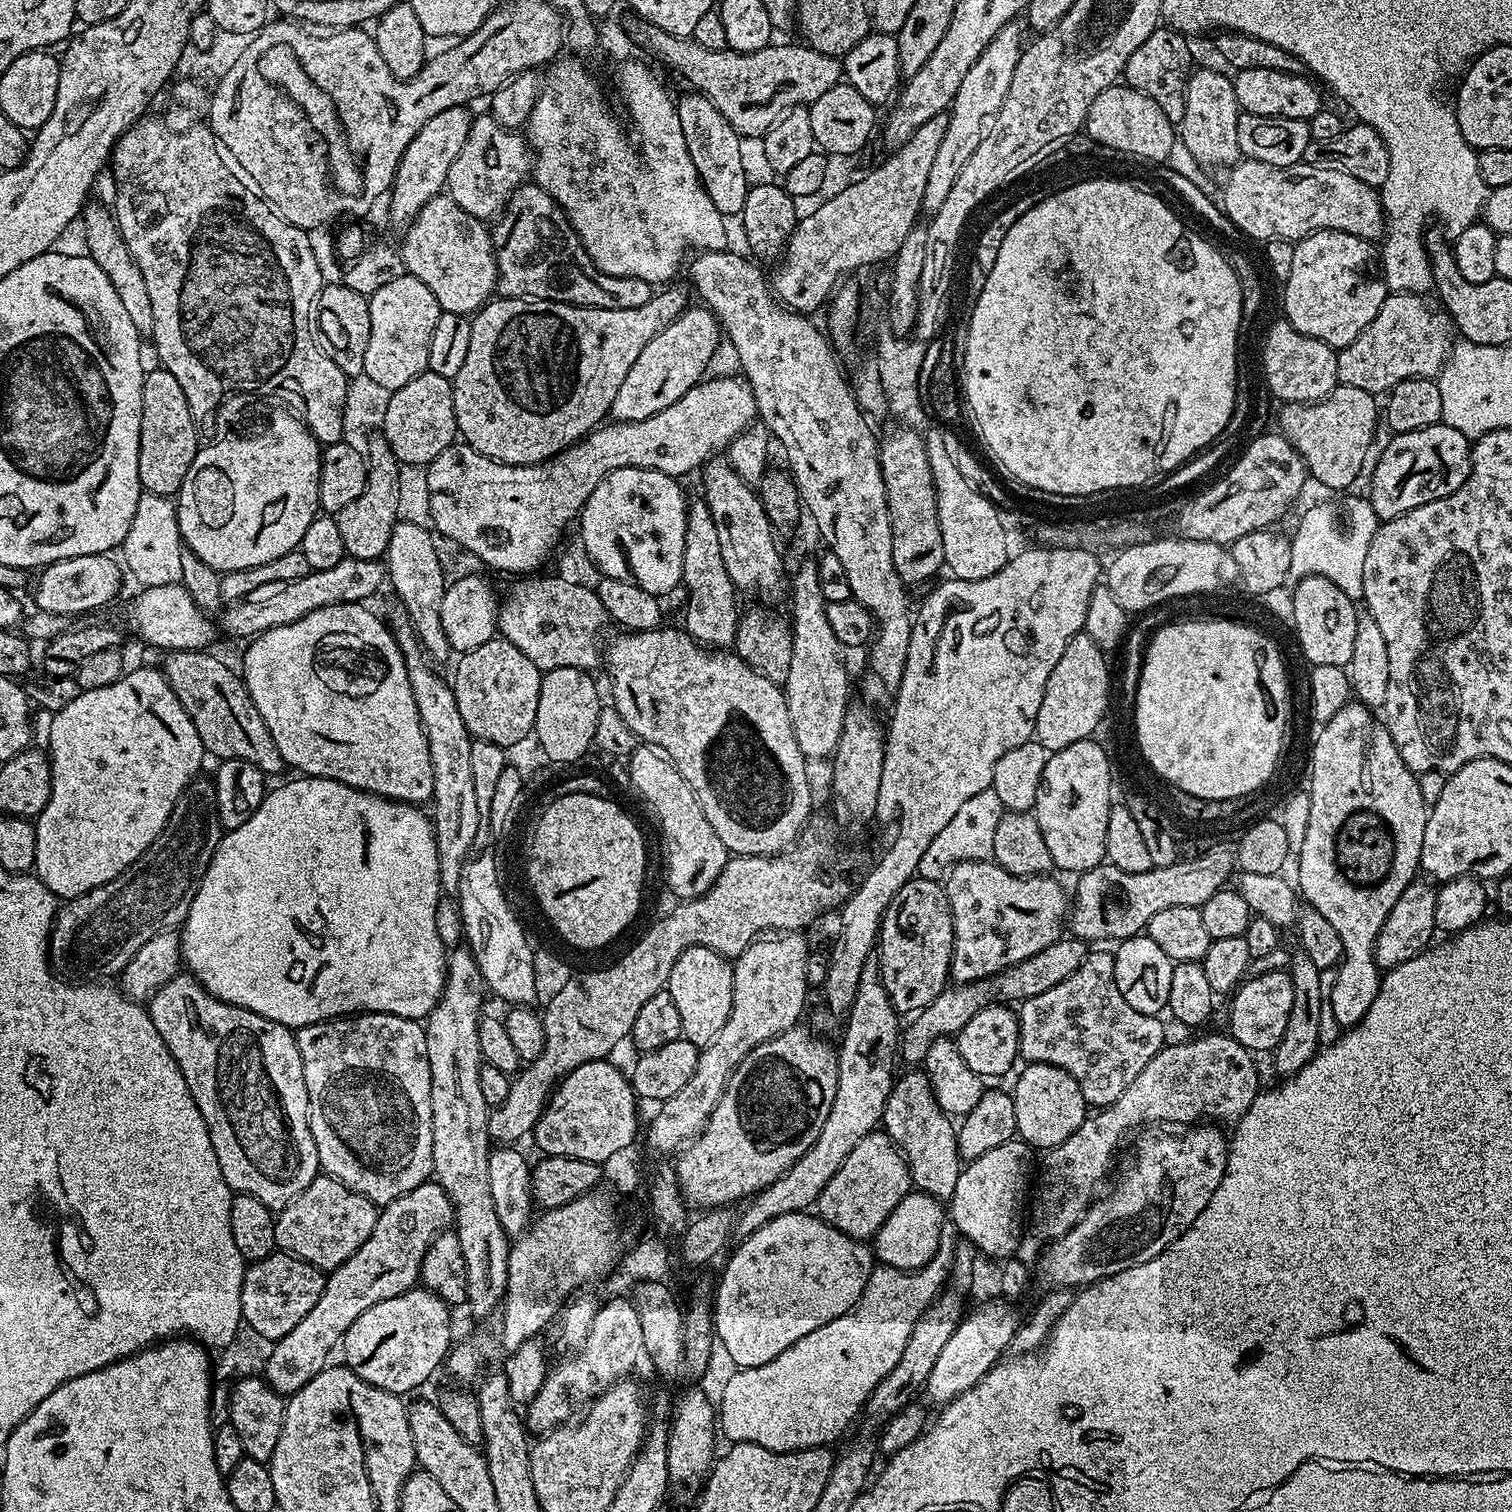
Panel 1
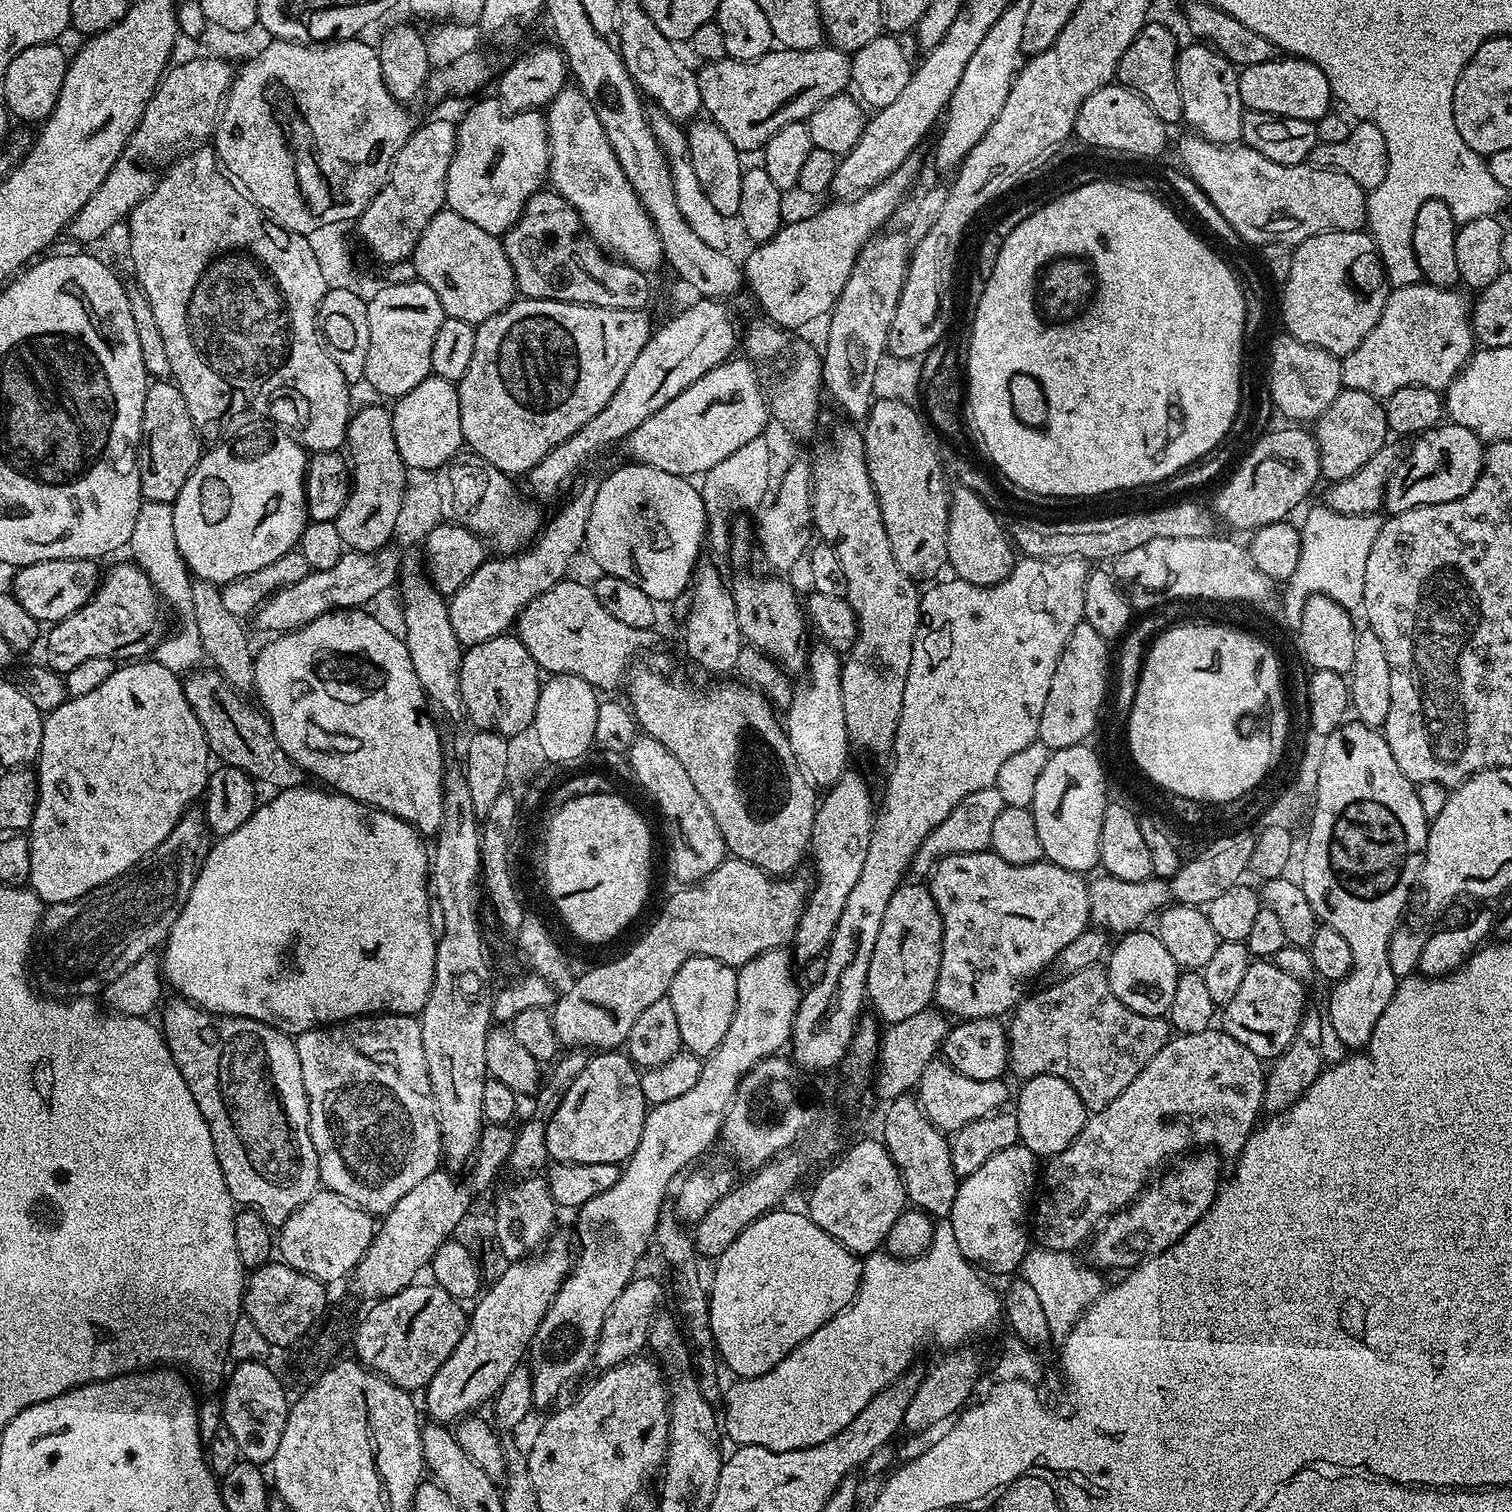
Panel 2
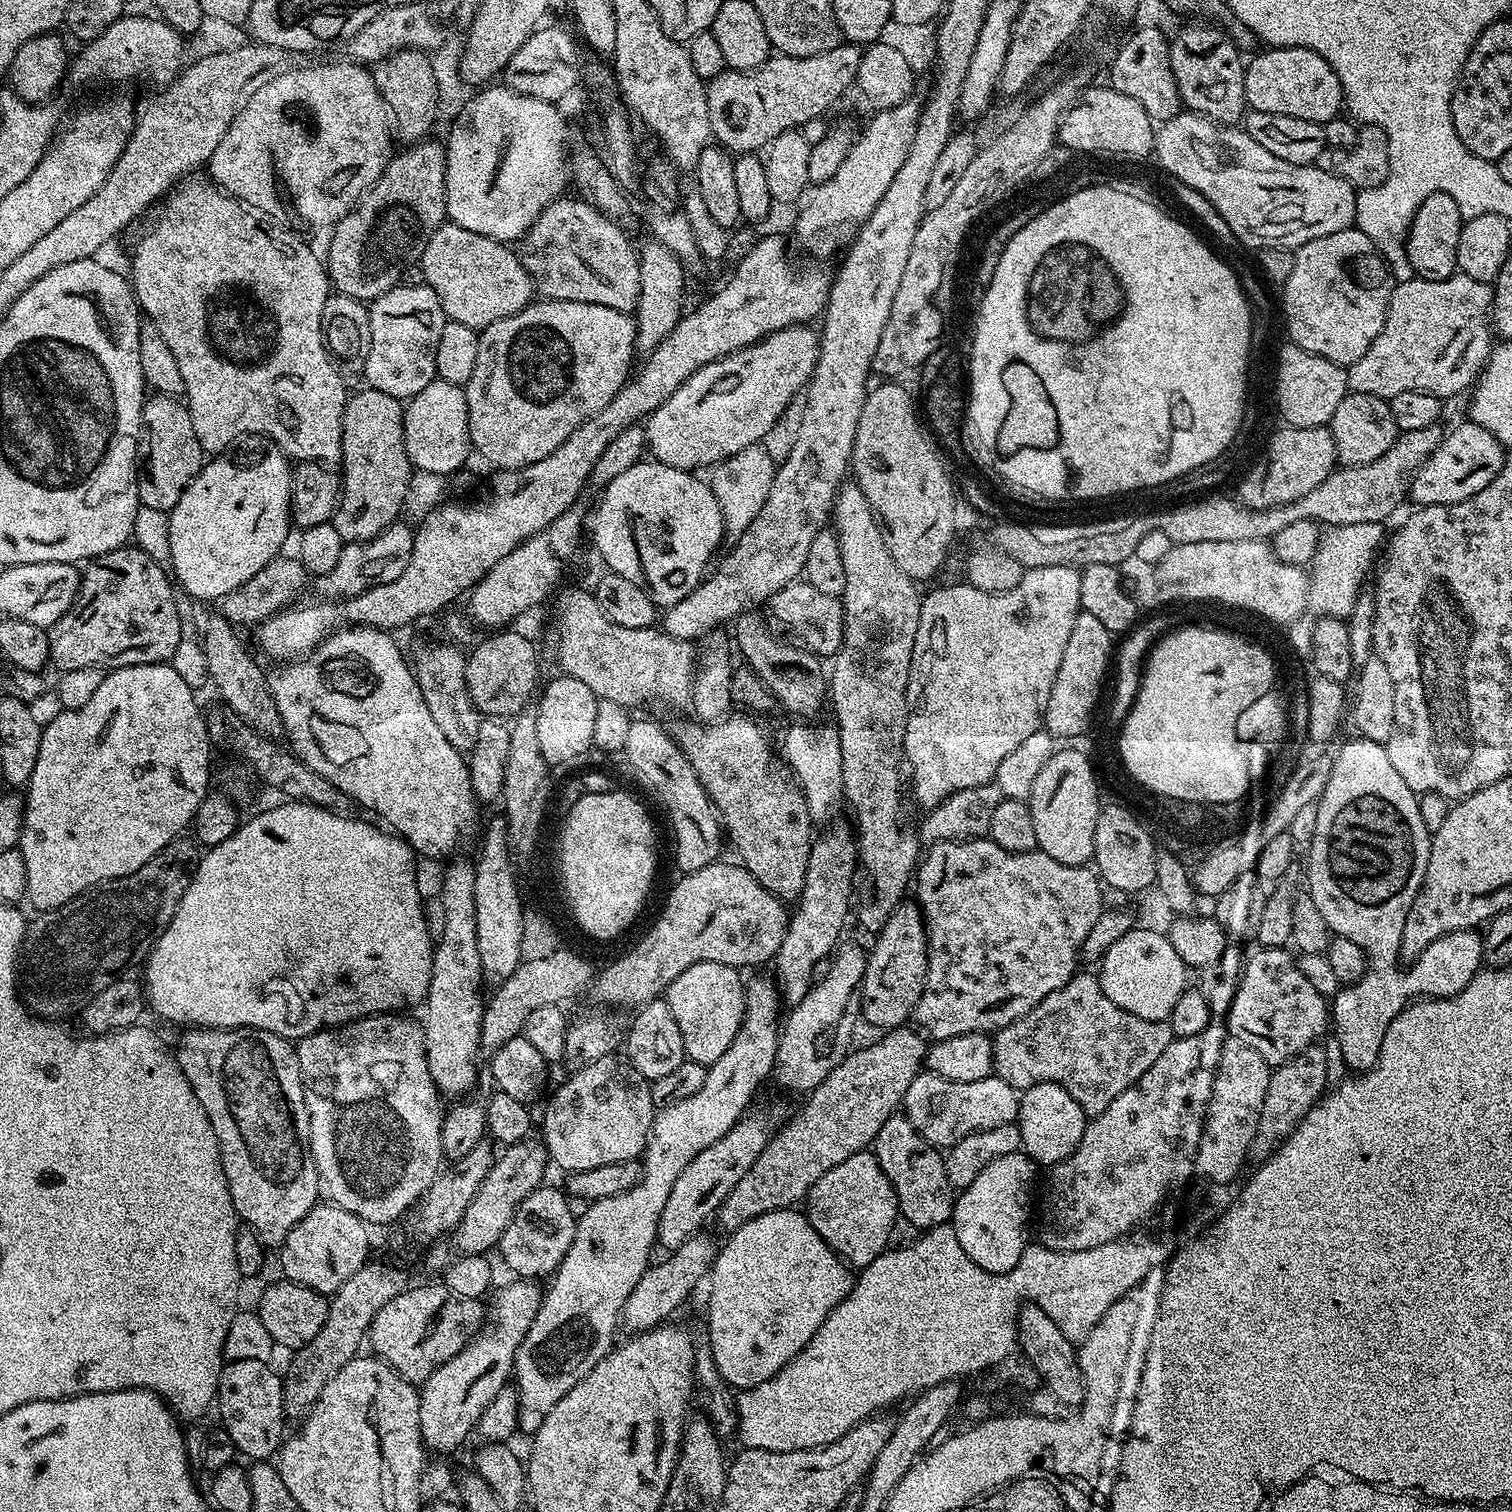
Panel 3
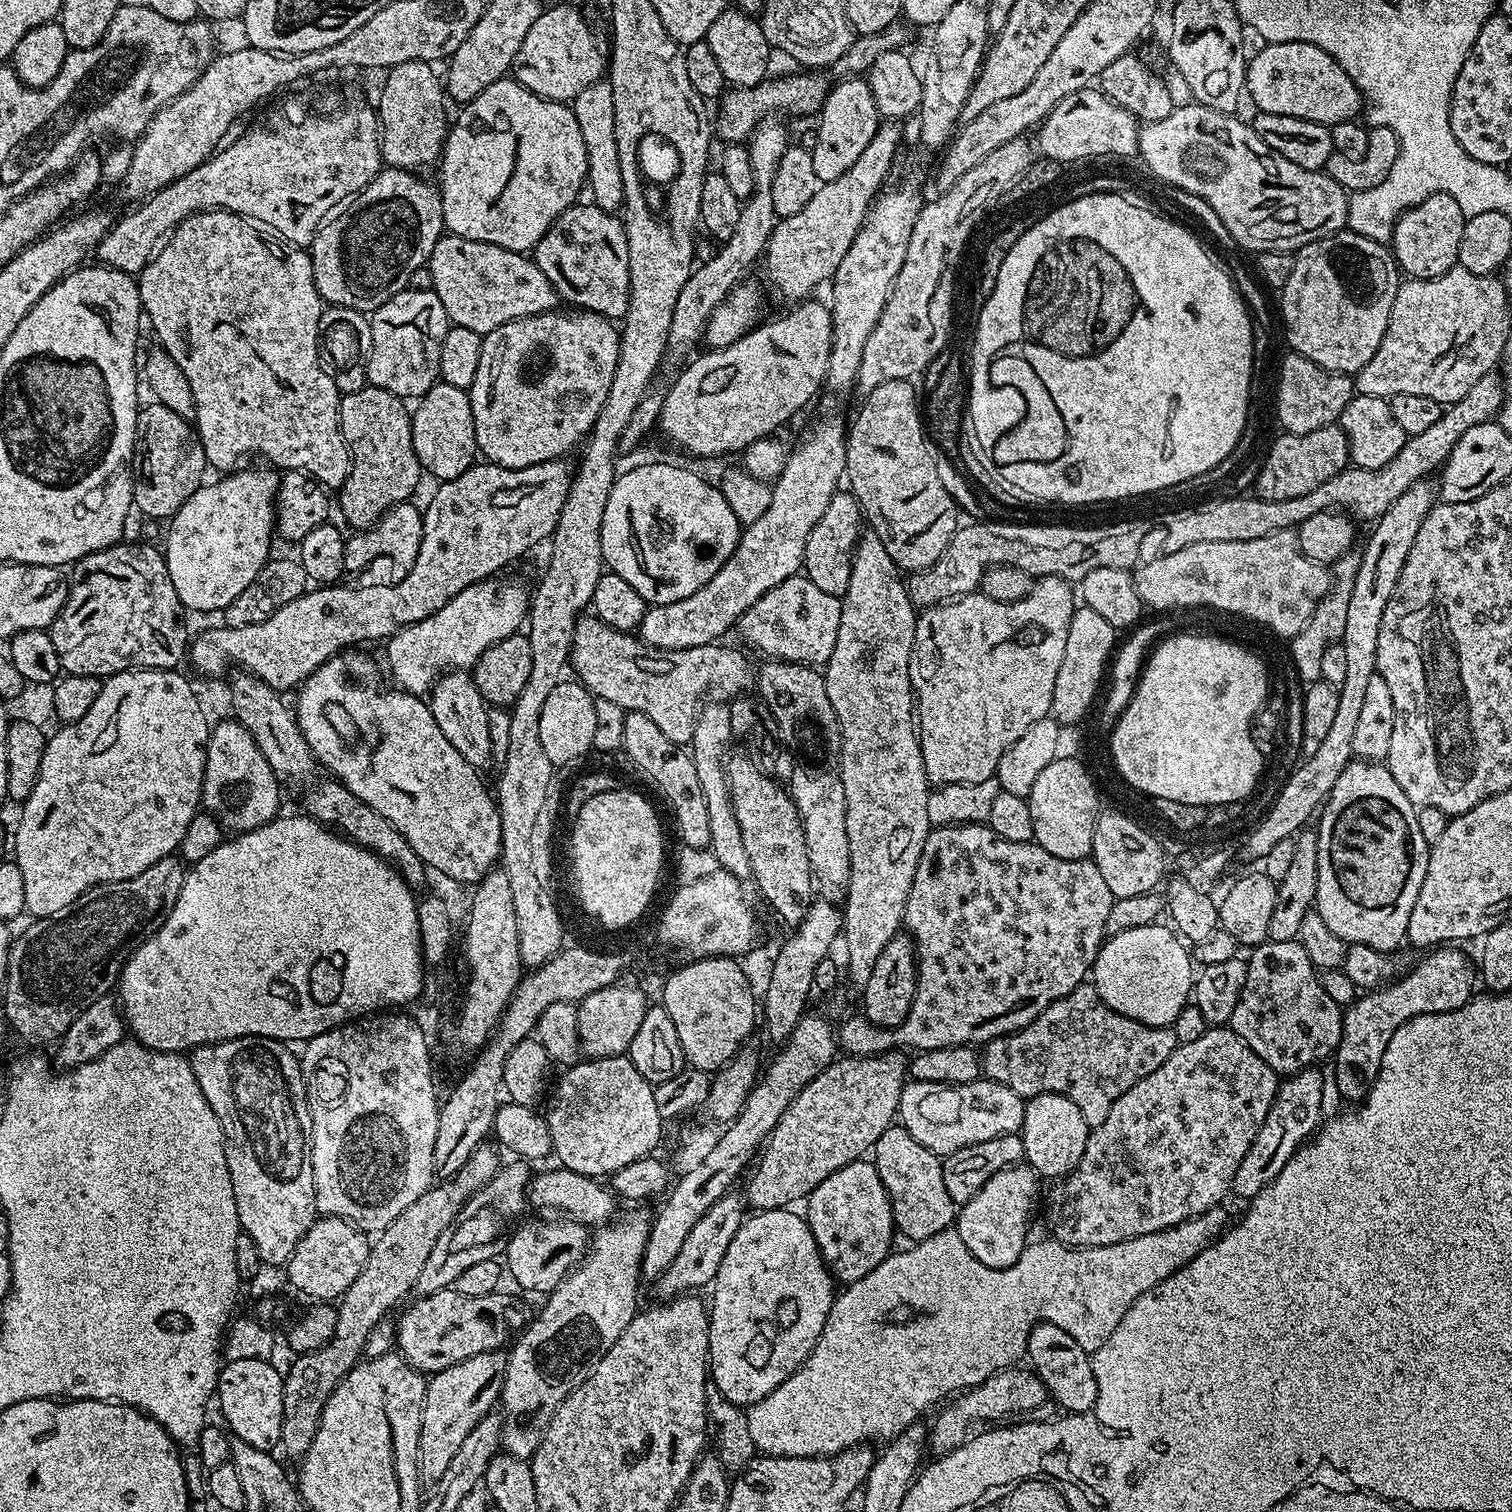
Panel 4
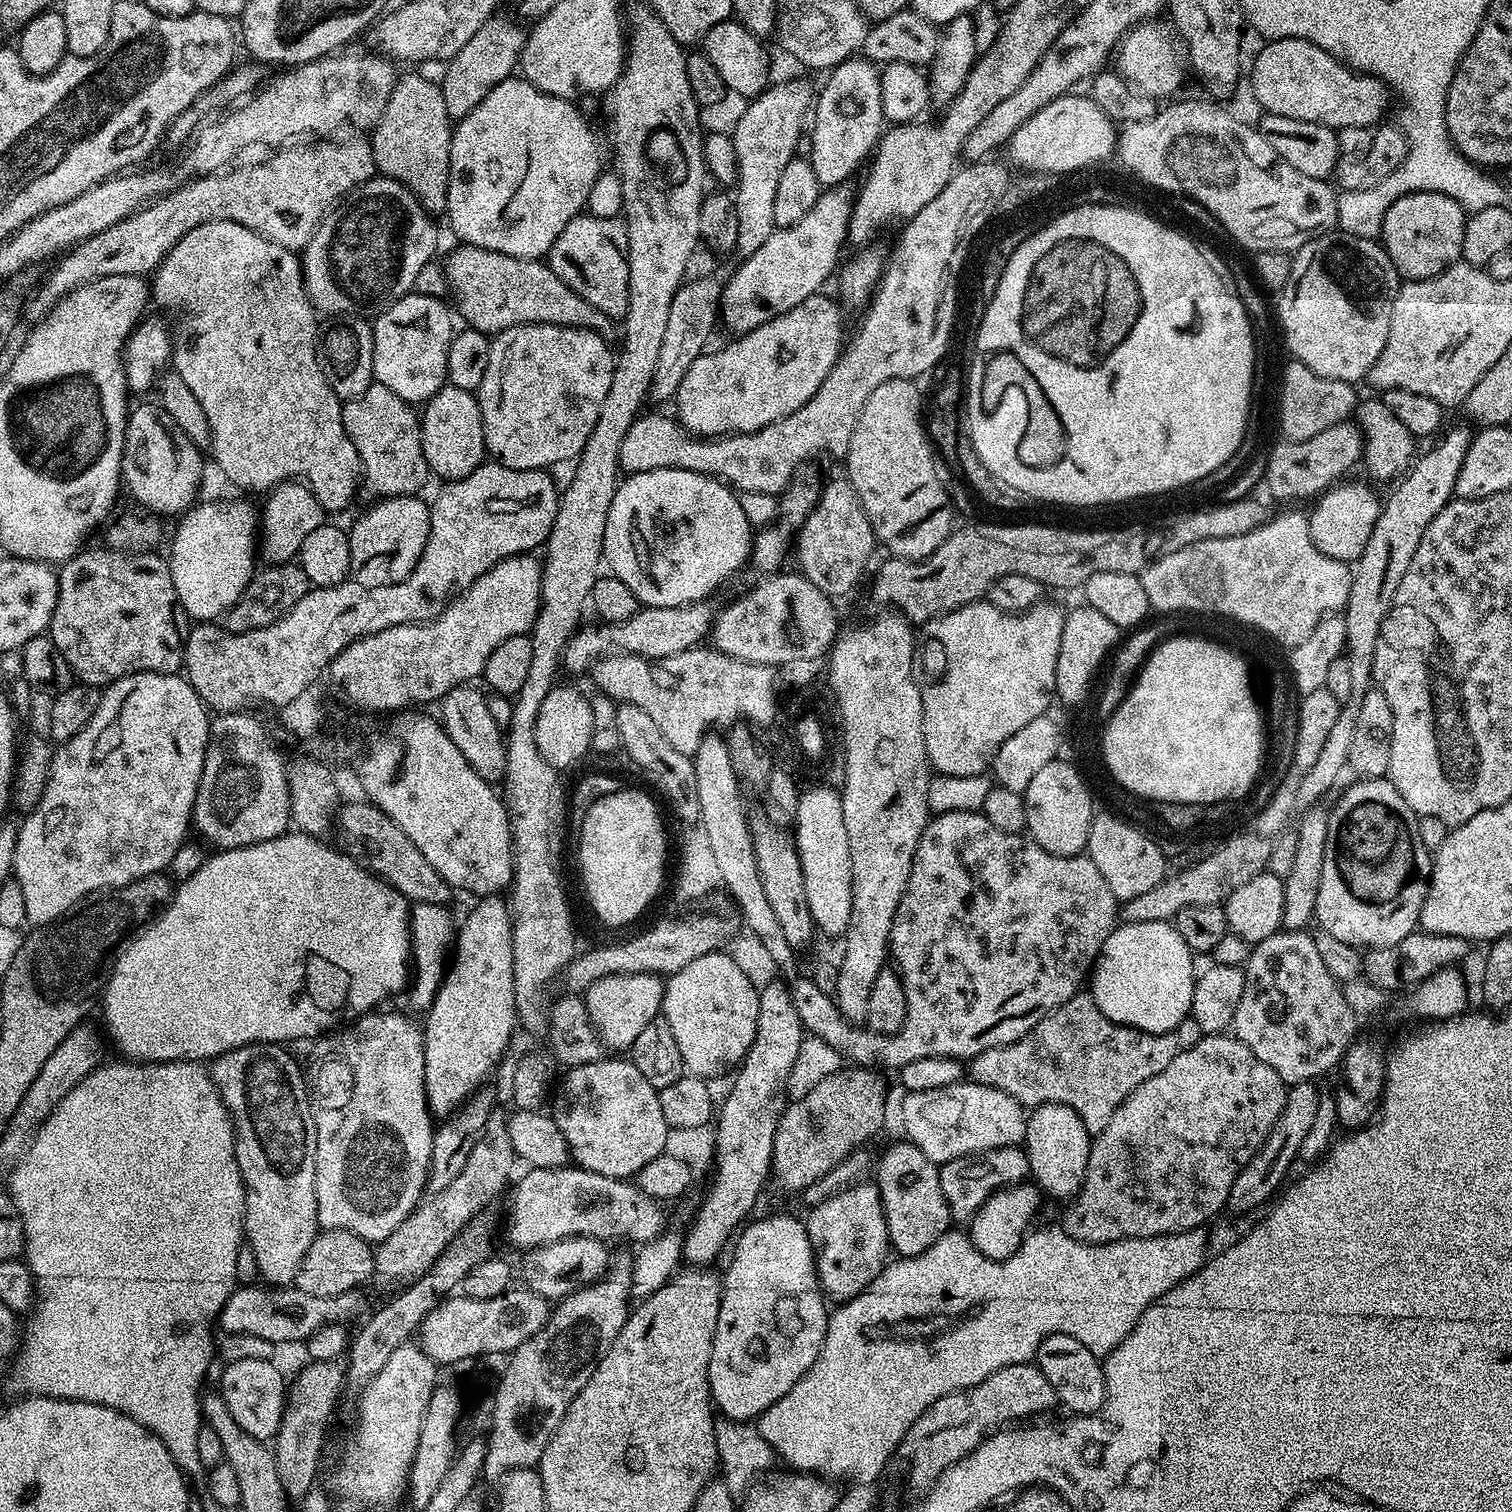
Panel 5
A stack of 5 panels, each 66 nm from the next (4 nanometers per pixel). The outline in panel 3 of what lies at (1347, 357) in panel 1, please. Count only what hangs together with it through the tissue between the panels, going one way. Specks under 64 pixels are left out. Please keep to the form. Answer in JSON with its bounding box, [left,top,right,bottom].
[1346,274,1494,398]

